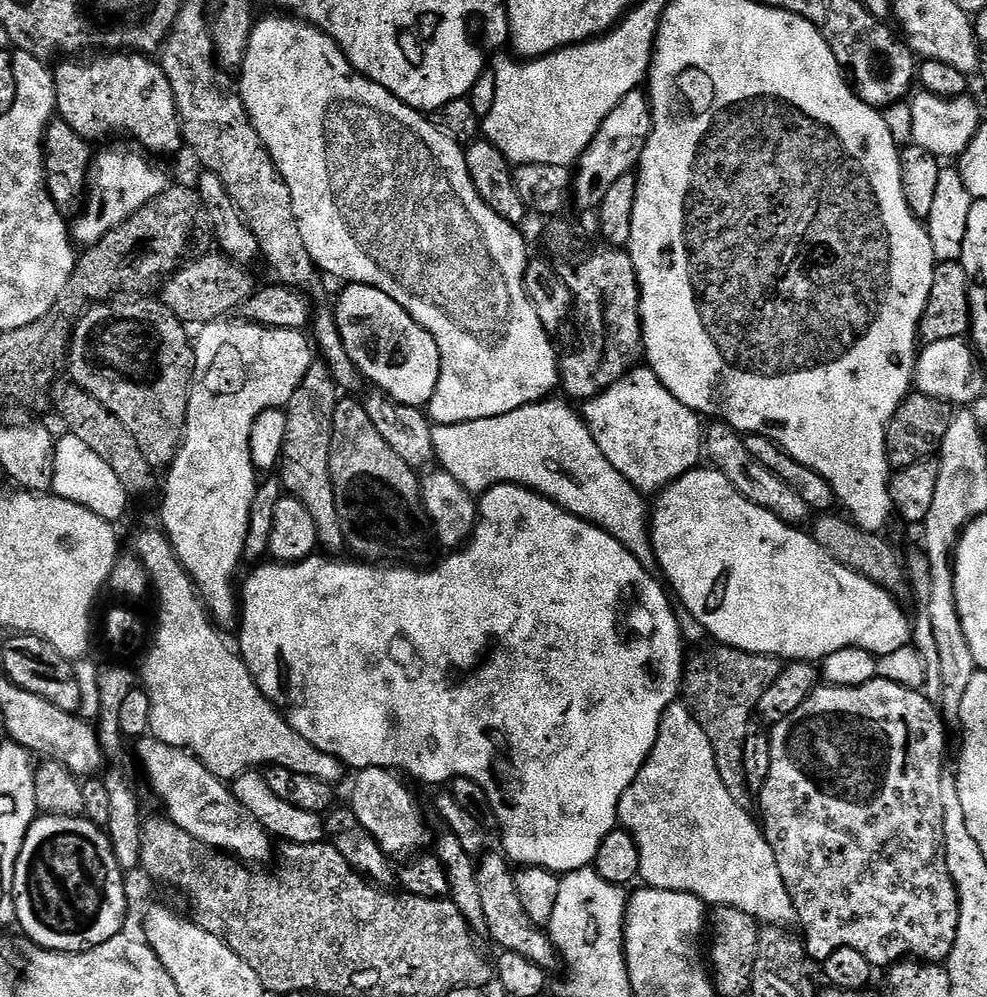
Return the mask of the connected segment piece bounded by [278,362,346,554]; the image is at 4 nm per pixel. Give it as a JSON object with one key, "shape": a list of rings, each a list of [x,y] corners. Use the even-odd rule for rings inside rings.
{"shape":[[[314,362],[306,370],[306,378],[294,390],[286,405],[286,442],[282,442],[282,454],[278,465],[280,487],[287,495],[293,496],[314,518],[318,530],[319,547],[328,554],[345,551],[344,531],[338,518],[338,502],[330,478],[330,446],[334,434],[334,410],[342,399],[330,370],[322,362]]]}

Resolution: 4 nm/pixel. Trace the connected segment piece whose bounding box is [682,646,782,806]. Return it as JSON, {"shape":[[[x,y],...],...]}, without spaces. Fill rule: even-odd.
{"shape":[[[727,646],[711,647],[697,651],[697,656],[687,657],[682,677],[682,703],[692,711],[698,726],[706,730],[706,738],[710,738],[722,786],[730,790],[730,798],[734,798],[734,802],[744,806],[750,799],[746,773],[742,771],[746,734],[753,727],[752,716],[754,720],[762,702],[762,694],[766,694],[766,690],[770,690],[780,676],[782,660],[778,656],[763,656]]]}

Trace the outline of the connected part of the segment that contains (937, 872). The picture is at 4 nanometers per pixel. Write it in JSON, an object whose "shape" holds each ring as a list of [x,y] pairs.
{"shape":[[[881,678],[857,688],[817,686],[814,694],[810,694],[810,698],[806,698],[806,702],[802,702],[802,706],[790,714],[790,718],[782,718],[782,722],[771,725],[770,778],[766,778],[766,786],[758,793],[759,819],[762,821],[764,837],[774,850],[774,858],[778,858],[778,870],[782,870],[782,882],[786,882],[790,902],[794,902],[798,932],[809,961],[823,962],[830,958],[830,954],[834,954],[834,950],[849,948],[858,950],[858,954],[862,954],[862,958],[866,958],[873,969],[887,970],[909,958],[916,962],[940,964],[953,949],[958,935],[959,896],[946,864],[946,842],[943,840],[941,781],[946,769],[944,751],[948,748],[944,727],[946,721],[939,707],[928,701],[923,691],[907,689],[906,686]]]}

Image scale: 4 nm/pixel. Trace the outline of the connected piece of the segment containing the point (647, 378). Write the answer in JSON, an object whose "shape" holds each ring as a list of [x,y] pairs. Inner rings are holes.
{"shape":[[[633,368],[614,386],[585,401],[580,412],[610,466],[643,496],[659,495],[701,463],[705,433],[699,413],[678,402],[652,368]]]}

